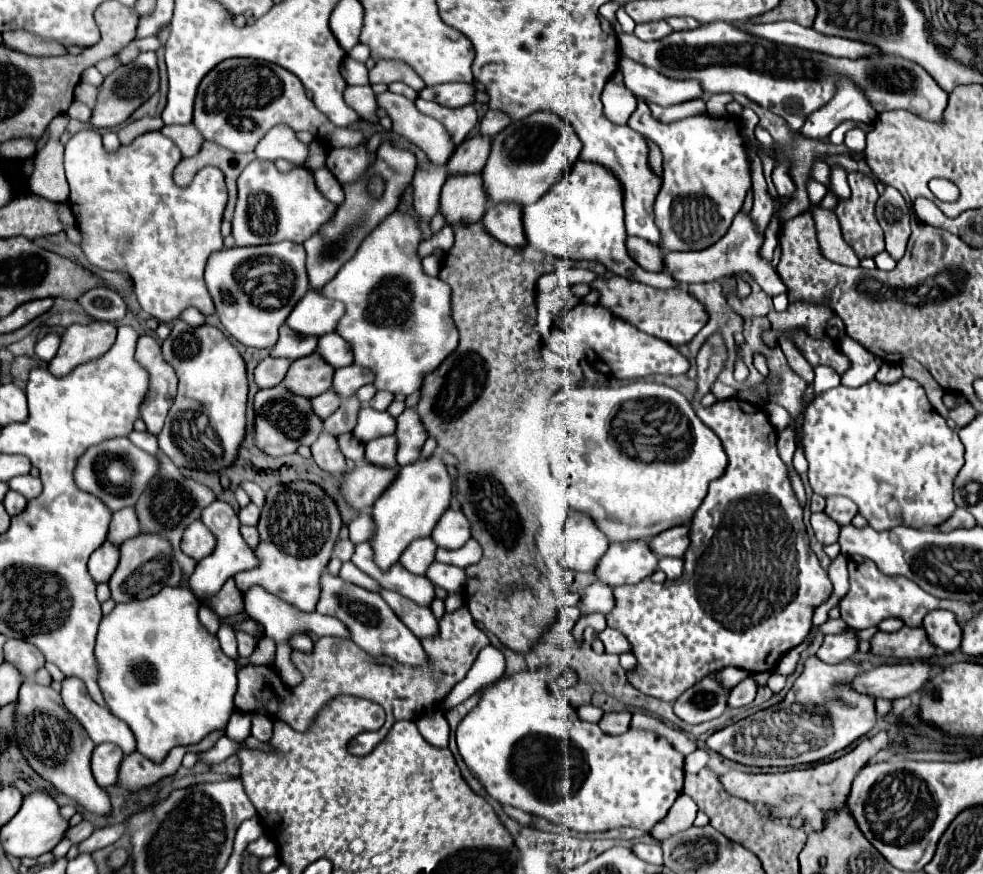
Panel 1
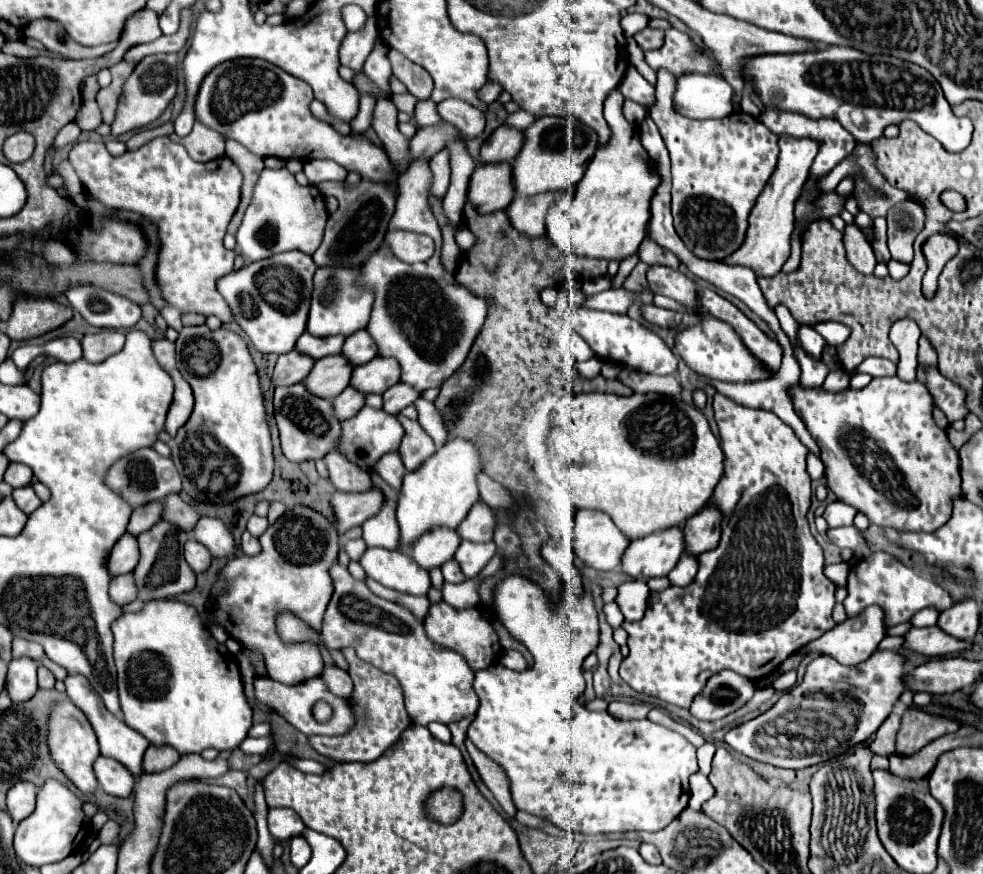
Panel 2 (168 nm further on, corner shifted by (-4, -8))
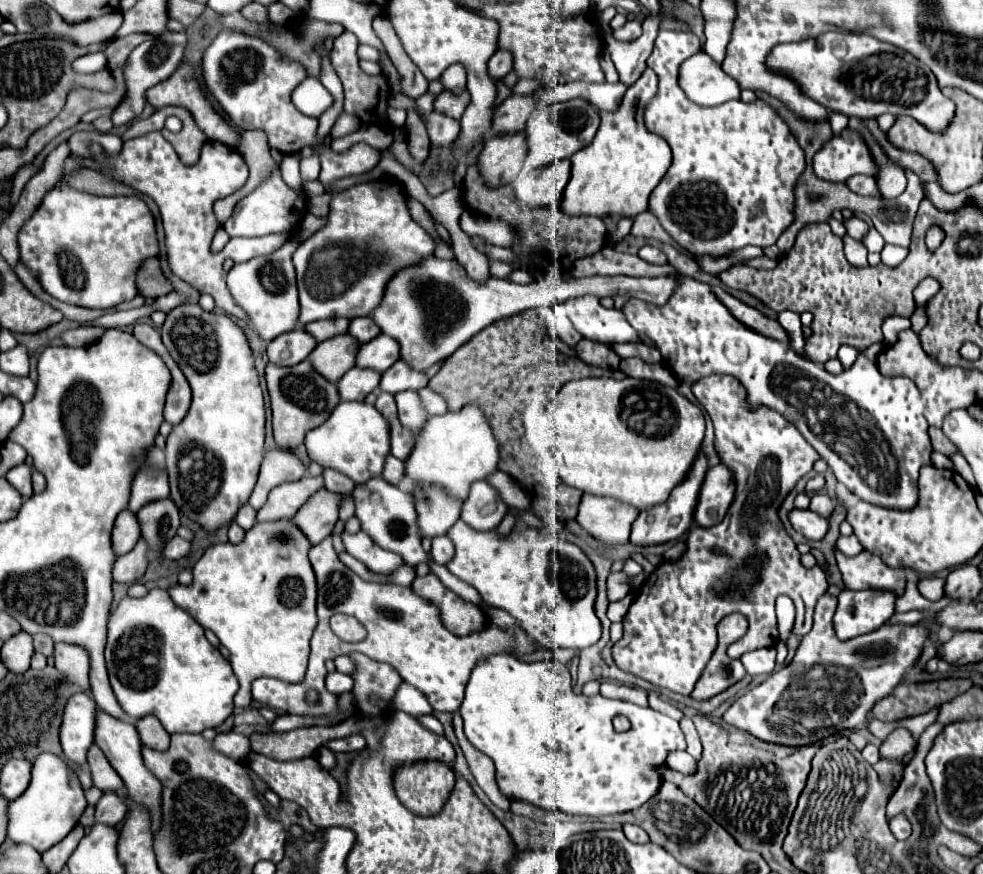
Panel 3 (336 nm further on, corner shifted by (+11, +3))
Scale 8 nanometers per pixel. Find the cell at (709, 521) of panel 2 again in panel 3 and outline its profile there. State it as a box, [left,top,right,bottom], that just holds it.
[695,464,737,526]

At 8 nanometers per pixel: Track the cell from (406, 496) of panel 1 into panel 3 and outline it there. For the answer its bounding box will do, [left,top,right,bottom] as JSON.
[405,404,499,500]

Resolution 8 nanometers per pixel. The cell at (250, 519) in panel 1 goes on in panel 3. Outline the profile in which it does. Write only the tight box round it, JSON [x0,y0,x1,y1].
[235,504,255,530]

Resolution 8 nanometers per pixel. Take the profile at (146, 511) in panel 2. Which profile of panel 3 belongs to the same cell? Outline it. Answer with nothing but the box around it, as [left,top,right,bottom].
[127,470,169,512]

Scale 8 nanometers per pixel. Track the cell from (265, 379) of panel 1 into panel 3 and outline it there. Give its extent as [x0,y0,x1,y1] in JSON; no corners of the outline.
[267,326,317,366]

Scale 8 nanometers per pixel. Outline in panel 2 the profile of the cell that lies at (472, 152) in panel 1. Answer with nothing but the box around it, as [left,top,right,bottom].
[480,125,522,163]

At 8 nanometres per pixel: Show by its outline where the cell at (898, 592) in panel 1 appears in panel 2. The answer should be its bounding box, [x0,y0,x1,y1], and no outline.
[844,551,956,627]

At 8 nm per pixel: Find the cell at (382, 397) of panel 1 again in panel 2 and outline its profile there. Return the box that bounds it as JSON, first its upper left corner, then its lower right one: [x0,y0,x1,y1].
[384,383,420,415]

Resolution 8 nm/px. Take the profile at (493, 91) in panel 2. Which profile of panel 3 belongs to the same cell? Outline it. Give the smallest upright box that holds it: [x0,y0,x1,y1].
[489,50,513,80]

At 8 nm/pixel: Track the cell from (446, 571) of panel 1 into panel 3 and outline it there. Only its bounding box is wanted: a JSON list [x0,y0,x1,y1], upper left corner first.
[431,536,455,564]

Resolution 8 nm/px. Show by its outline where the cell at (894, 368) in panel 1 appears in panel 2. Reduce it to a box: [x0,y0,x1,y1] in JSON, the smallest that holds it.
[890,319,920,381]

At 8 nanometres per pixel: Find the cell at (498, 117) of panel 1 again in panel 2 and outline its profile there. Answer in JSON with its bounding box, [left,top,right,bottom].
[504,111,534,131]

